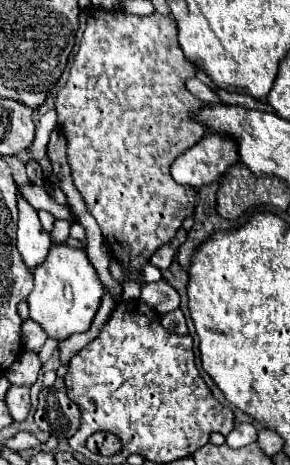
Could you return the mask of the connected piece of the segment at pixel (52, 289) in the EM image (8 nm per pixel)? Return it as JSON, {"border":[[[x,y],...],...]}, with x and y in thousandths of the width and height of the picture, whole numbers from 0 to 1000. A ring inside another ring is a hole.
{"border":[[[224,523],[183,527],[155,566],[114,583],[114,604],[114,626],[93,639],[100,673],[107,686],[155,708],[162,725],[217,733],[259,716],[286,716],[307,708],[362,622],[328,574],[300,557],[293,535],[252,535]]]}

